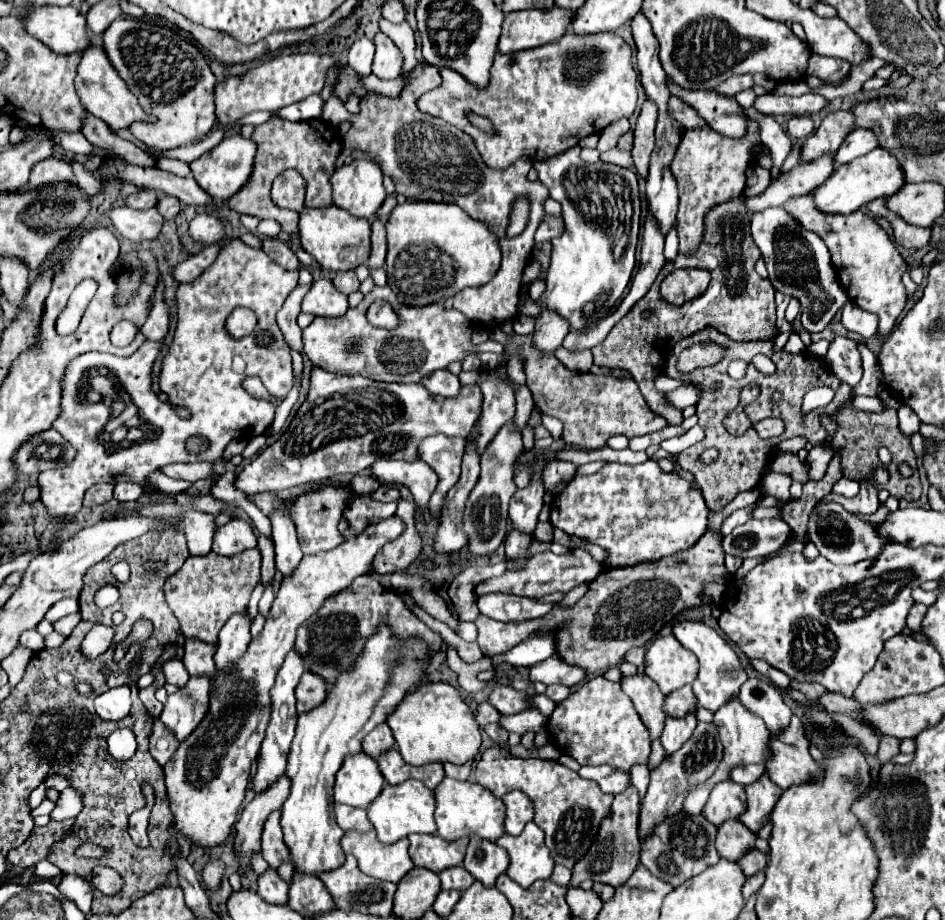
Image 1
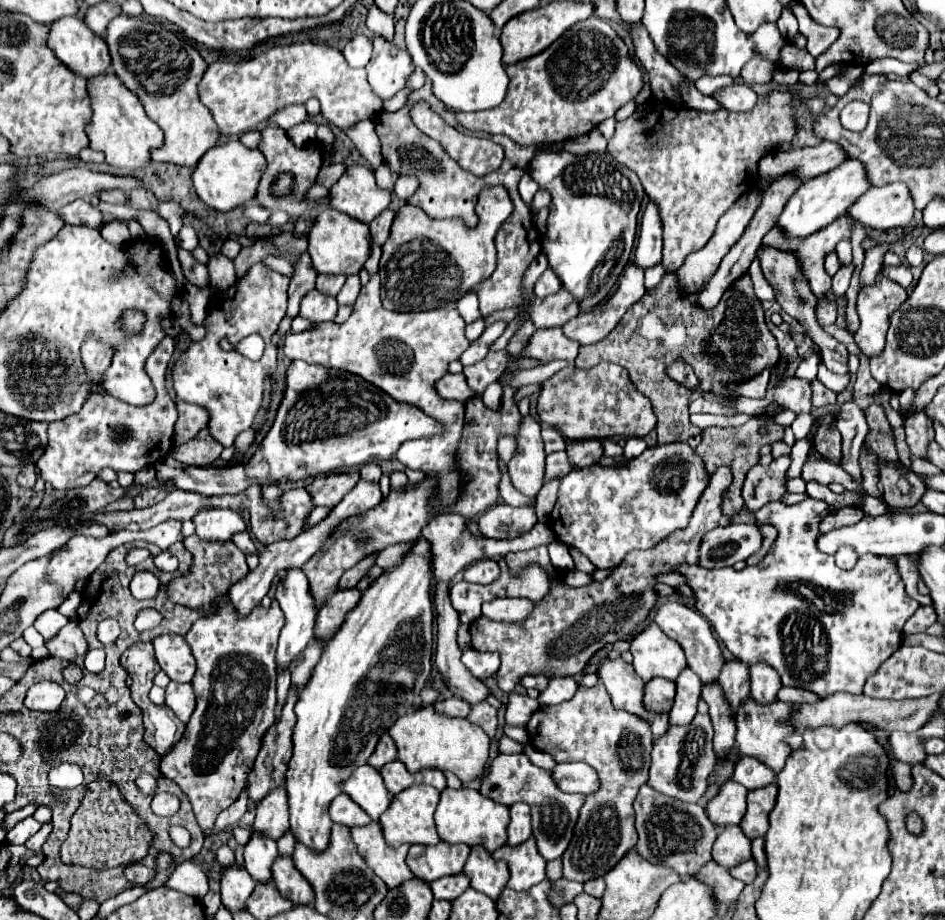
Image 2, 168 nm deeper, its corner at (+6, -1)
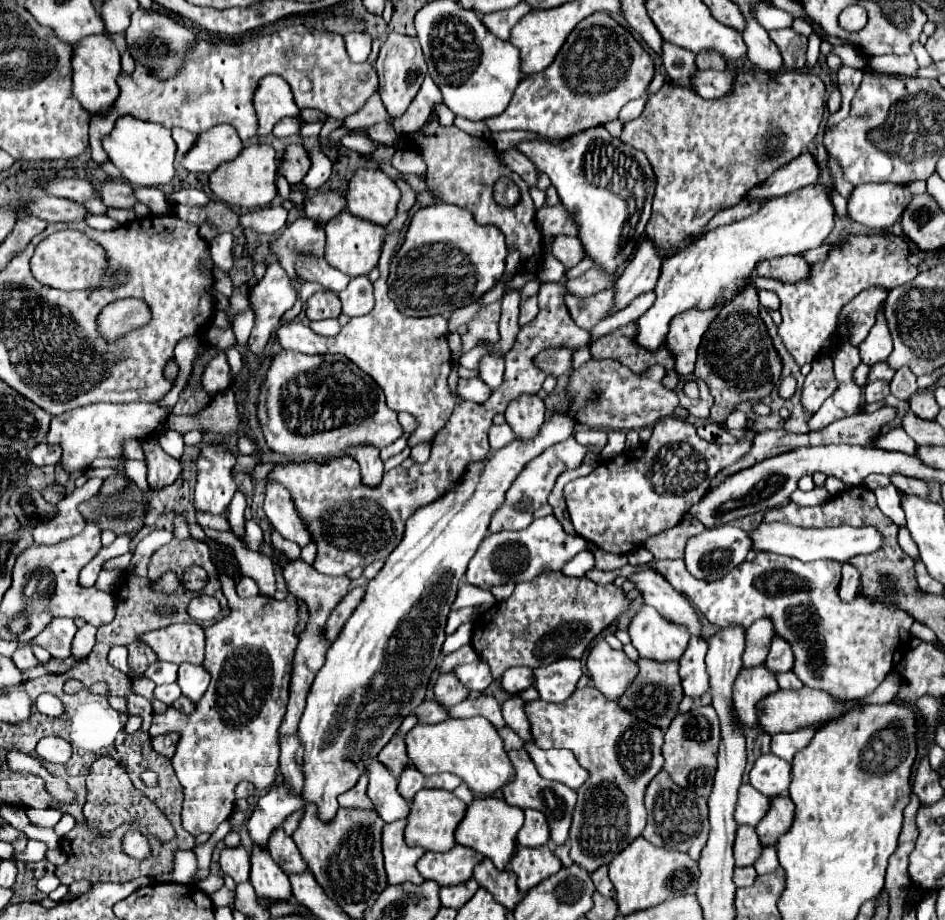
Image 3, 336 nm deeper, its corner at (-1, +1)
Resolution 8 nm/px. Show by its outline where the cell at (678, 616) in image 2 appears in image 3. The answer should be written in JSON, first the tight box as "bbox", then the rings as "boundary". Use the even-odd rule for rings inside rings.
{"bbox":[627,569,701,635],"boundary":[[[639,569],[631,573],[627,581],[639,589],[645,605],[655,607],[661,615],[665,615],[665,619],[685,623],[691,635],[701,635],[701,623],[695,609],[685,595],[669,587],[669,581],[661,573],[653,569]]]}

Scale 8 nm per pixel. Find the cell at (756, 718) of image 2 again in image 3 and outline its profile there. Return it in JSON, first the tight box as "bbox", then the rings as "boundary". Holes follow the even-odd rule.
{"bbox":[733,667,779,725],"boundary":[[[741,667],[737,683],[733,683],[733,705],[741,723],[757,725],[757,703],[779,689],[775,675],[765,667]]]}

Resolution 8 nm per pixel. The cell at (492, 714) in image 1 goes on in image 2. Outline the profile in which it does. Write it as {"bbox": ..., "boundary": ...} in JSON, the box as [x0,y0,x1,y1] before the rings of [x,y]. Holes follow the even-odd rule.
{"bbox":[434,697,472,717],"boundary":[[[450,697],[450,699],[444,699],[444,701],[436,701],[434,707],[438,709],[438,713],[446,713],[450,717],[466,717],[470,713],[470,709],[472,709],[460,697]]]}

